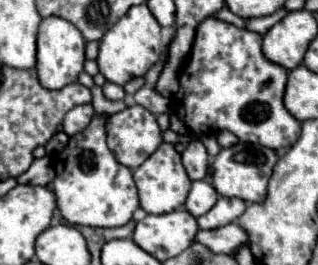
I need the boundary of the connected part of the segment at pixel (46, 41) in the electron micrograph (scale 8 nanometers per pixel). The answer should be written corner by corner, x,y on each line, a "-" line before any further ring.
58,16
44,18
38,30
38,64
36,64
36,72
42,86
48,90
60,90
68,84
74,84
78,80
78,74
84,70
84,60
86,60
84,46
86,40
72,22

